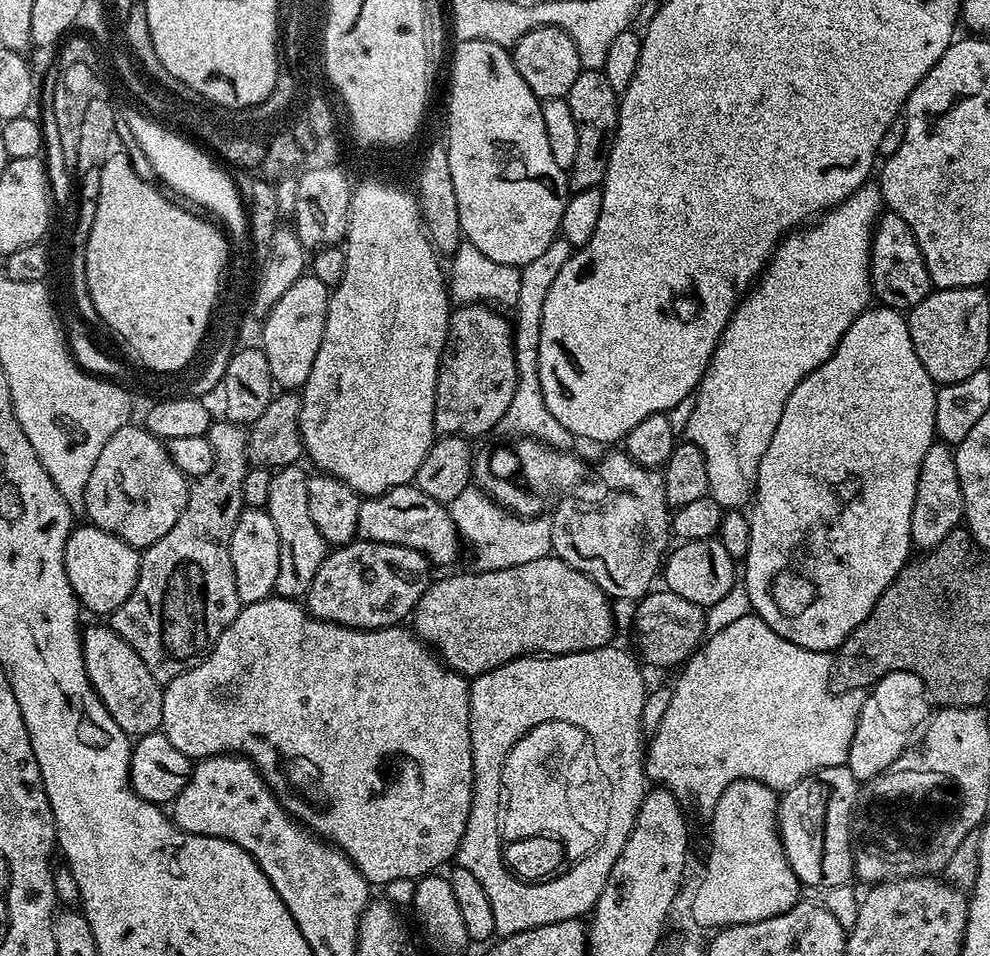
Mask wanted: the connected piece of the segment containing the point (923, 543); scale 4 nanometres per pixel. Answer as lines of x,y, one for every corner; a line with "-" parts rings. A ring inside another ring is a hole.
933,442
930,450
926,450
926,458
922,458
922,470
918,474
918,490
914,494
914,514
910,514
913,549
937,548
942,538
946,538
946,534
961,527
963,519
964,499
962,486
958,482
955,451
943,442

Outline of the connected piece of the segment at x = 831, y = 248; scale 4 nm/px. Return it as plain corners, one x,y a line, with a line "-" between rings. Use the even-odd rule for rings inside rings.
872,182
862,185
854,195
828,209
815,222
785,236
776,245
759,280
737,304
710,366
700,380
694,396
696,405
688,416
686,436
687,443
698,446
706,458
708,491
721,509
740,510
753,503
758,466
762,454
766,454
766,446
770,446
770,438
774,438
774,426
778,426
778,418
782,418
786,398
794,394
794,386
798,386
802,378
834,354
842,334
846,334
849,326
869,307
873,295
868,258
872,254
872,229
881,215
879,187

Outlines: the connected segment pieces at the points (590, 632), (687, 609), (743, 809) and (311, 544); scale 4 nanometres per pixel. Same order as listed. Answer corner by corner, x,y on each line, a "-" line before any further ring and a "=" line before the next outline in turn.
549,554
538,558
538,562
526,562
522,566
510,566
509,568
494,570
493,572
482,572
479,570
472,572
460,572
457,576
444,576
441,580
440,577
433,579
426,590
426,594
422,594
415,612
410,617
411,627
414,629
416,635
433,652
439,655
447,668
452,668
460,673
461,676
465,678
481,676
483,672
494,670
506,662
515,660
517,656
565,656
568,653
580,653
590,649
609,647
613,643
612,638
616,628
614,626
611,599
605,595
604,591
591,578
569,567
560,557
=
658,588
637,601
635,605
637,653
641,661
652,666
668,668
679,667
685,663
705,639
706,616
705,609
694,602
681,598
678,594
665,588
=
739,780
718,798
710,817
712,845
708,848
708,865
704,868
704,881
692,896
692,920
700,928
719,930
729,924
749,924
774,918
801,903
802,885
784,853
784,842
776,823
778,796
773,789
757,780
=
295,463
272,472
270,498
266,505
266,511
270,514
270,518
274,518
274,526
278,529
280,547
275,595
282,596
286,600
307,597
314,582
314,574
318,574
324,557
330,551
322,534
318,534
318,526
314,526
314,521
310,519
310,509
306,503
309,473
303,472
300,467
299,463

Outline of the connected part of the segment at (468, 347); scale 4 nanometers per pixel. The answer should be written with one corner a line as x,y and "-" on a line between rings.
461,304
448,317
448,337
444,343
444,353
440,356
440,372
436,376
436,405
434,406
434,426
436,432
441,437
462,436
473,438
472,436
484,436
491,428
495,429
500,420
506,414
510,407
510,398
514,398
516,384
516,366
515,366
515,346
513,344
513,325
504,316
499,316
495,307
487,304

